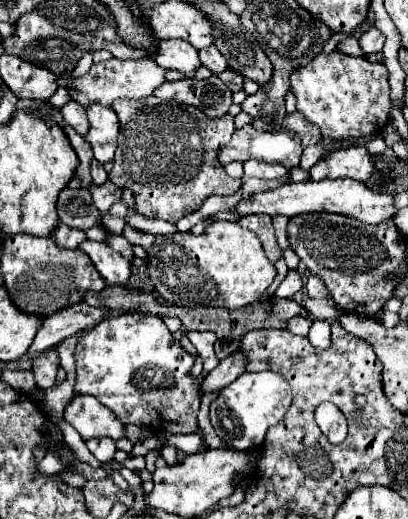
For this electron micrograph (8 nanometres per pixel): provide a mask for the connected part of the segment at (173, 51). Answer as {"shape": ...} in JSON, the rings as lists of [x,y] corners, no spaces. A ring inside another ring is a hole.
{"shape":[[[182,39],[158,41],[154,61],[164,69],[180,71],[180,73],[184,73],[188,77],[192,77],[196,73],[196,69],[200,67],[198,51],[190,43],[186,43]]]}

